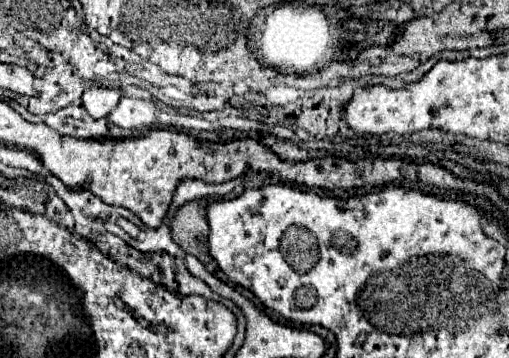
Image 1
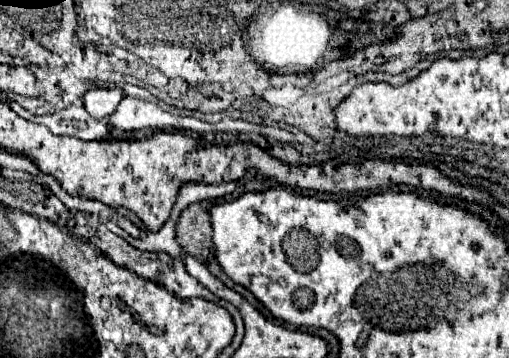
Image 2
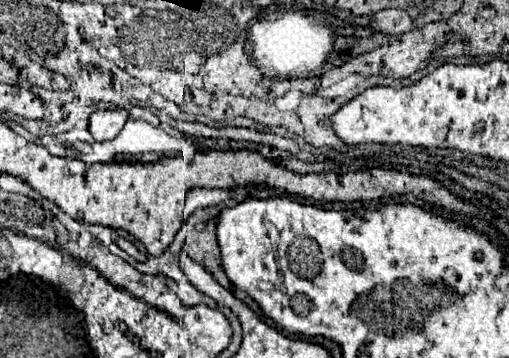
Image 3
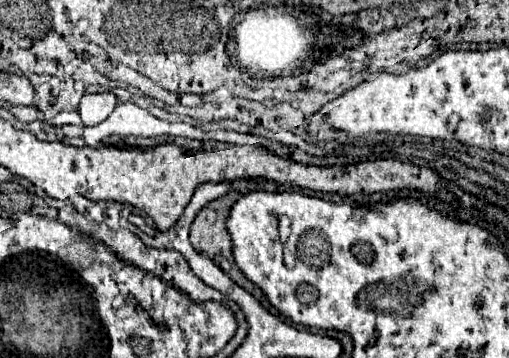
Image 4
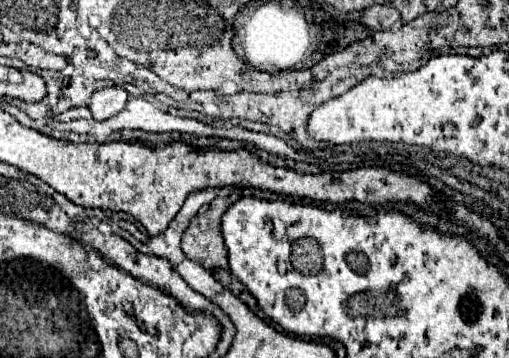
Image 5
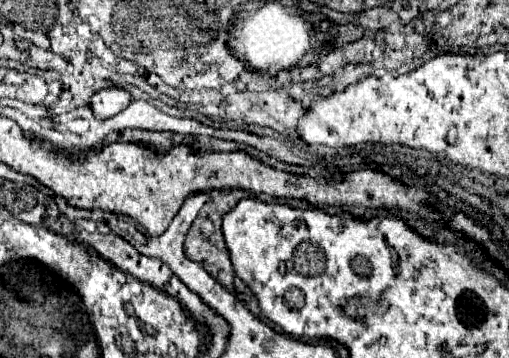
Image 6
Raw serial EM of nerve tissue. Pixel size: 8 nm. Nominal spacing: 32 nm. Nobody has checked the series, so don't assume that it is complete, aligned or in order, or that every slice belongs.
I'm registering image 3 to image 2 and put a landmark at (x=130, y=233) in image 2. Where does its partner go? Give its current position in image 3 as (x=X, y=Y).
(x=131, y=255)

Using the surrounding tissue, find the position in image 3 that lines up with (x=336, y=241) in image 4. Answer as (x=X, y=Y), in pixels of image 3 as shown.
(x=329, y=252)

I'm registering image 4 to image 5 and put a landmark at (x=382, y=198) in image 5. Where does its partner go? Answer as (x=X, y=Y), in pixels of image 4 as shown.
(x=391, y=193)

